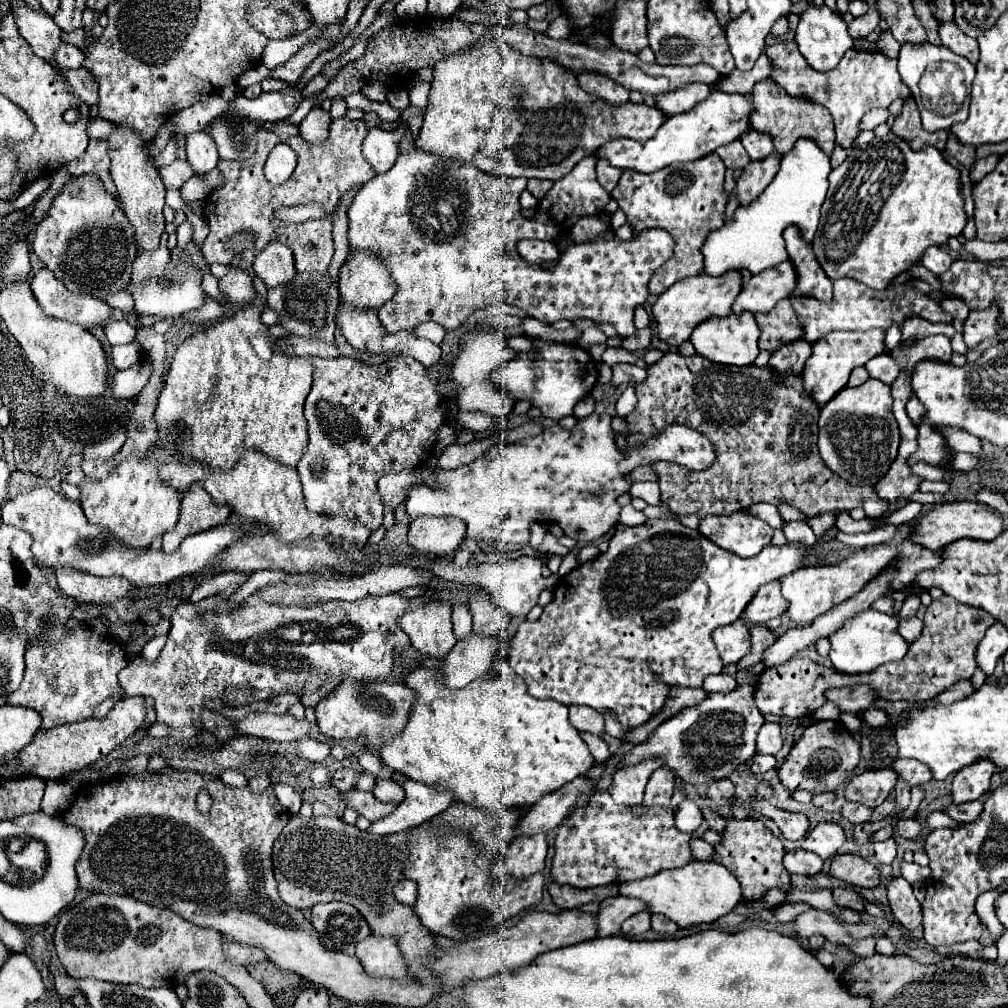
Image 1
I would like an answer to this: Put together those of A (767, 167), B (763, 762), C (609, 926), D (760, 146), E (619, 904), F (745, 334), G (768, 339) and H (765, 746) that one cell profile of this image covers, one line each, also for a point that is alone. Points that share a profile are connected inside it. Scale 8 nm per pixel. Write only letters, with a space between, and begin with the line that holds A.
A
B
C E
D
F
G
H

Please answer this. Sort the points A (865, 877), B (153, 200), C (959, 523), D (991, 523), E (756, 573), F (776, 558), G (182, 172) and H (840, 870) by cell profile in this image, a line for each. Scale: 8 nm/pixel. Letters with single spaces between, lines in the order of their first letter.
A H
B
C D
E F
G

